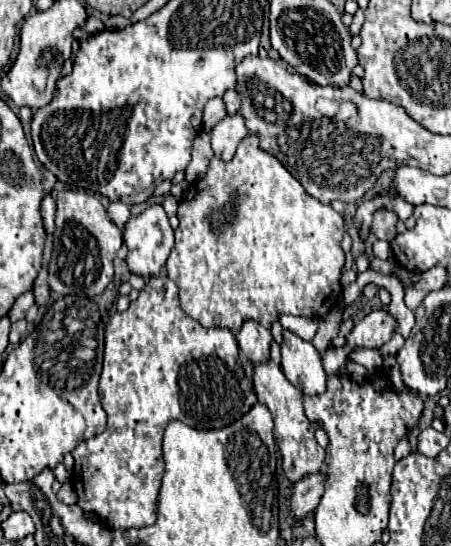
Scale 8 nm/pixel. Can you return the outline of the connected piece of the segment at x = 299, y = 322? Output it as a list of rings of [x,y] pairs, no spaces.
[[[280,316],[280,322],[286,330],[292,330],[296,336],[311,341],[317,330],[318,322],[316,318],[294,318],[294,316]]]

